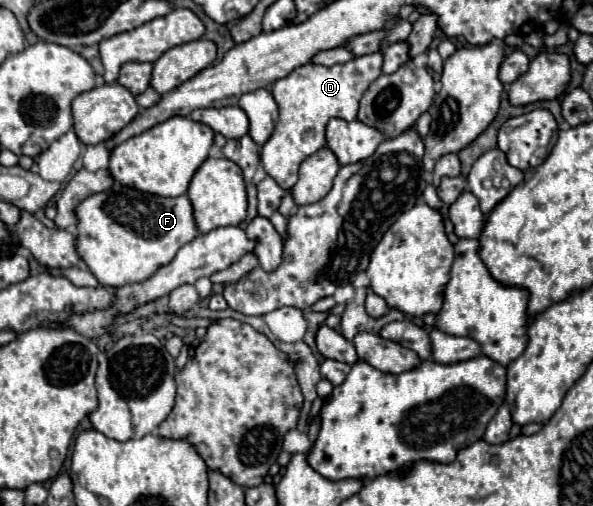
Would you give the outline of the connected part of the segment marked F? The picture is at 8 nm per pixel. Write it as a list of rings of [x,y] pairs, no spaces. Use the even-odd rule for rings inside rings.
[[[114,185],[114,189],[86,197],[74,211],[78,219],[76,251],[104,287],[144,281],[160,265],[170,263],[182,245],[198,237],[196,223],[192,219],[192,205],[186,195],[168,199],[142,193],[132,187],[116,187],[124,185]]]

